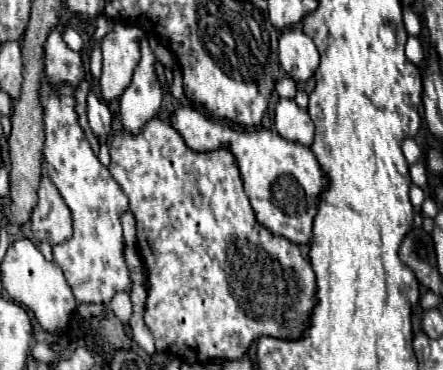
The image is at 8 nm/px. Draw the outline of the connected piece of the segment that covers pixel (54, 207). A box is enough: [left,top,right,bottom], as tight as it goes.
[29,175,73,245]

